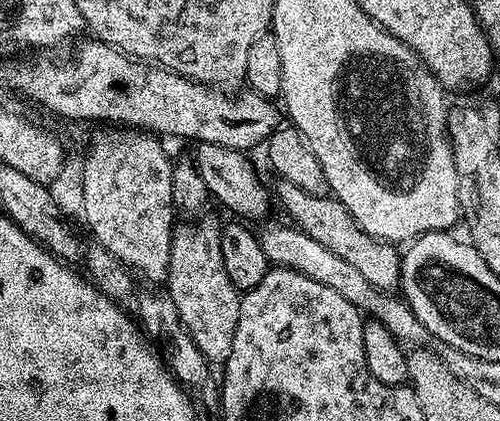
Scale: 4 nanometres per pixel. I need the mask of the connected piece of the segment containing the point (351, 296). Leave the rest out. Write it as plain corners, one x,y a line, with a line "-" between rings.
264,221
260,225
264,226
257,230
259,243
271,266
284,266
290,270
299,271
318,283
328,285
329,288
333,288
335,292
340,293
345,300
349,300
351,304
359,309
360,313
371,317
374,321
385,324
391,334
404,345
425,348
432,343
433,339
428,329
417,320
417,316
414,316
403,299
388,291
371,286
356,267
352,267
350,263
341,259
337,254
333,254
323,244
319,244
317,240
309,237
308,234
294,225
286,224
287,226
282,226
279,222
271,221

